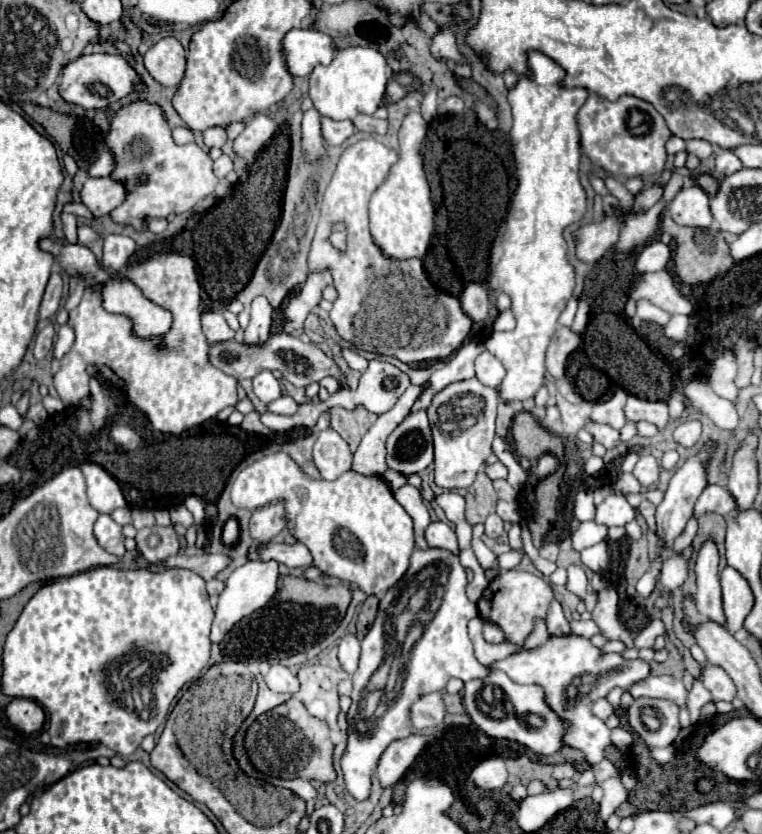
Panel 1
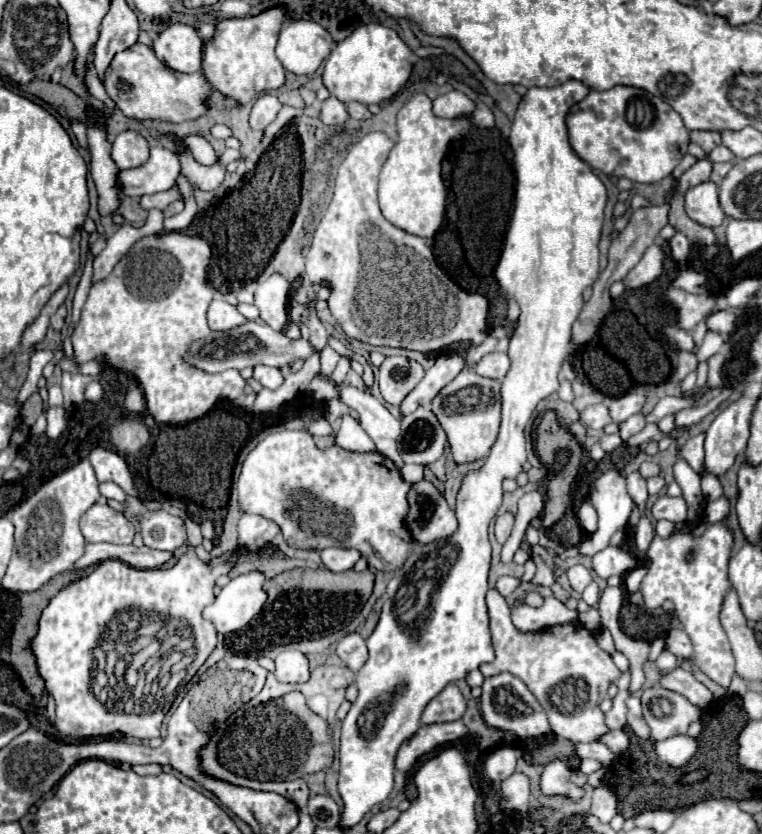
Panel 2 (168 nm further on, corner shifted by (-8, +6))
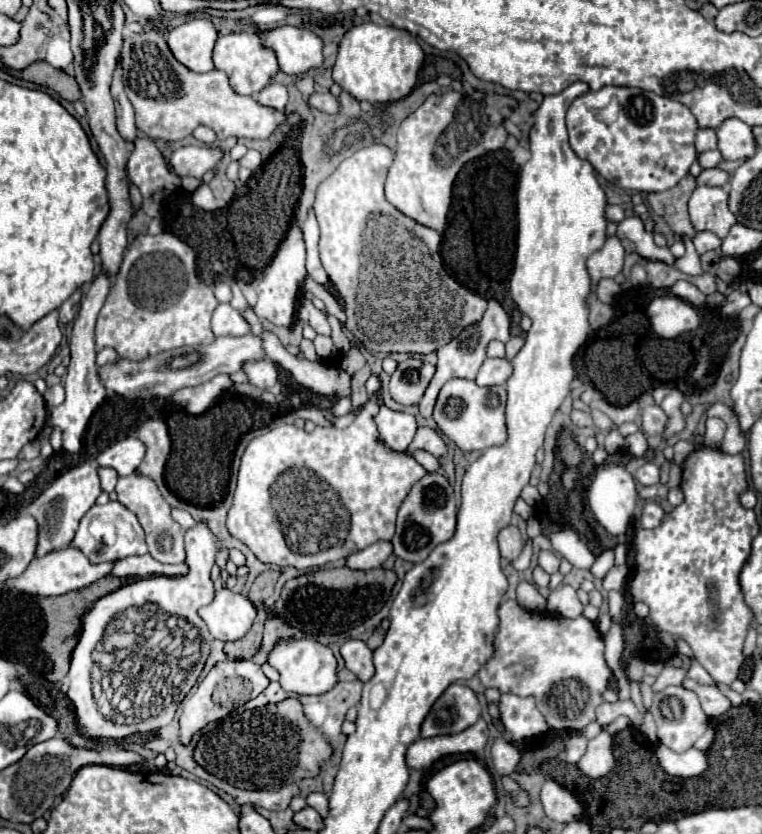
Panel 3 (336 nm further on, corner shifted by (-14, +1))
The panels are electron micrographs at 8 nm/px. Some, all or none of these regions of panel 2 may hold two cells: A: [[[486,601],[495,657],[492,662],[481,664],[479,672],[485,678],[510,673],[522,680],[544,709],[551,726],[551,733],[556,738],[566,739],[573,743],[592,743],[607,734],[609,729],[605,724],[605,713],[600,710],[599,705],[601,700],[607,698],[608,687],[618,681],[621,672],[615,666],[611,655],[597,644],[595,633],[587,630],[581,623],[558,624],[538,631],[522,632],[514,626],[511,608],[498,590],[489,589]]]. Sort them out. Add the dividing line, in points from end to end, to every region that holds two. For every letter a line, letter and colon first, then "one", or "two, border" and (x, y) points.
A: one

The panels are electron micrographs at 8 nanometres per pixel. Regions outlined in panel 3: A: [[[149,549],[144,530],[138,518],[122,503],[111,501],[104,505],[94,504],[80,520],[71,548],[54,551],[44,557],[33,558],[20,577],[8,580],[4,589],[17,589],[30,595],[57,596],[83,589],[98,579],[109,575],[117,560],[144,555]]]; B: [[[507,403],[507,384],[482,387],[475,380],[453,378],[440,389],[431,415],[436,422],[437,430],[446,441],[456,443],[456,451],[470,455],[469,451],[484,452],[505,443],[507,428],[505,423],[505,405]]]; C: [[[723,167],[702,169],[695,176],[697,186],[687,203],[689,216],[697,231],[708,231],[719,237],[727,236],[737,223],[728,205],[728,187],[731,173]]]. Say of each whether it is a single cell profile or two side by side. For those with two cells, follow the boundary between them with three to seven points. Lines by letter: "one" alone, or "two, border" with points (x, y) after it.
A: two, border (71, 548), (79, 548), (92, 561), (116, 560)
B: one
C: two, border (697, 186), (719, 185), (725, 187)

